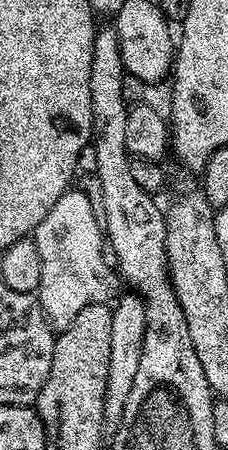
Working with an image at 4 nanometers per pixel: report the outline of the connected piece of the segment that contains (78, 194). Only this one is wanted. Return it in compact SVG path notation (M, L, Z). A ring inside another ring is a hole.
M85 190L65 191L60 201L48 209L48 217L36 225L32 238L40 252L40 285L36 294L55 332L72 325L87 305L109 304L119 294L120 276L107 255L104 223L95 200Z

